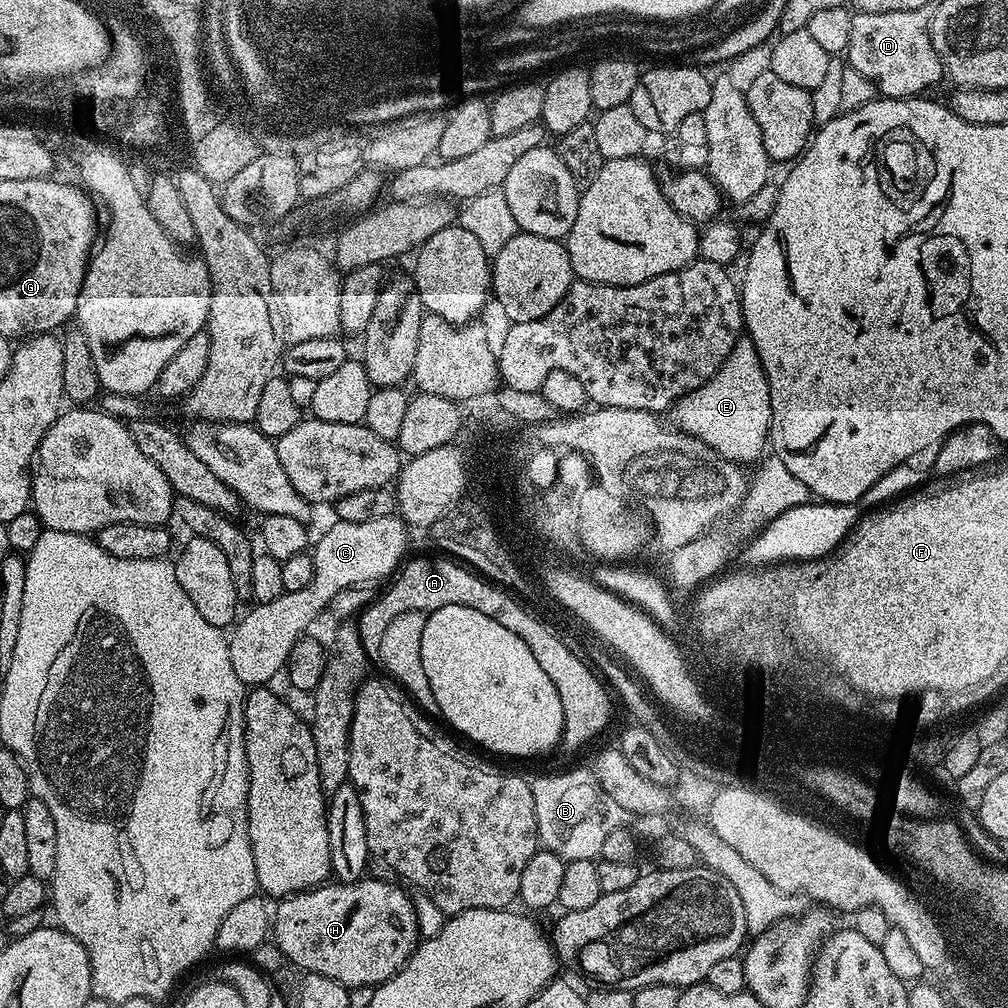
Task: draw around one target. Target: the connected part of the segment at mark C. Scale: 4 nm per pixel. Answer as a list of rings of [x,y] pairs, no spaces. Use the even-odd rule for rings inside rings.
[[[399,515],[374,518],[370,522],[336,520],[333,525],[321,534],[316,549],[315,544],[311,549],[314,578],[310,578],[310,586],[293,592],[284,591],[274,598],[274,602],[253,603],[252,609],[235,621],[228,636],[230,666],[234,666],[234,674],[238,674],[246,686],[267,685],[272,682],[268,680],[283,673],[290,650],[294,650],[294,642],[311,629],[308,627],[319,618],[320,611],[323,613],[327,609],[334,594],[347,588],[371,585],[371,580],[380,580],[383,576],[391,577],[401,567],[410,529]]]

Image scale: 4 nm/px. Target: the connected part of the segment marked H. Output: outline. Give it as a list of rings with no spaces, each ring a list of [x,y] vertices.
[[[356,880],[353,884],[328,882],[306,892],[293,892],[275,905],[274,919],[270,932],[276,936],[280,952],[292,964],[297,964],[304,972],[322,974],[334,978],[334,982],[351,990],[358,986],[379,986],[394,974],[412,957],[412,952],[421,939],[418,918],[416,917],[413,897],[399,888],[399,883],[391,884],[388,880]]]

